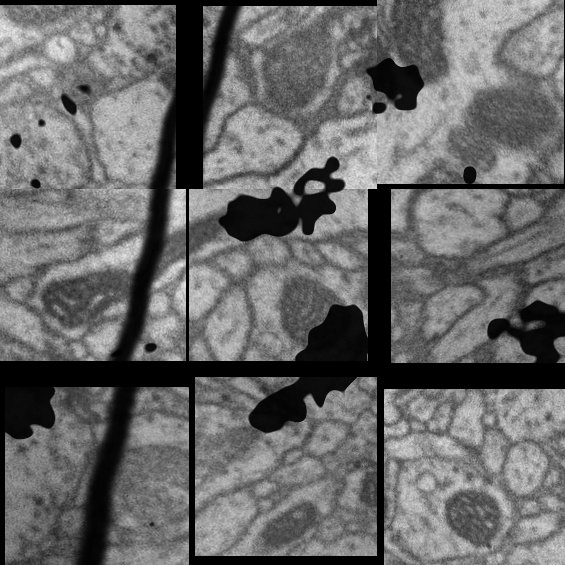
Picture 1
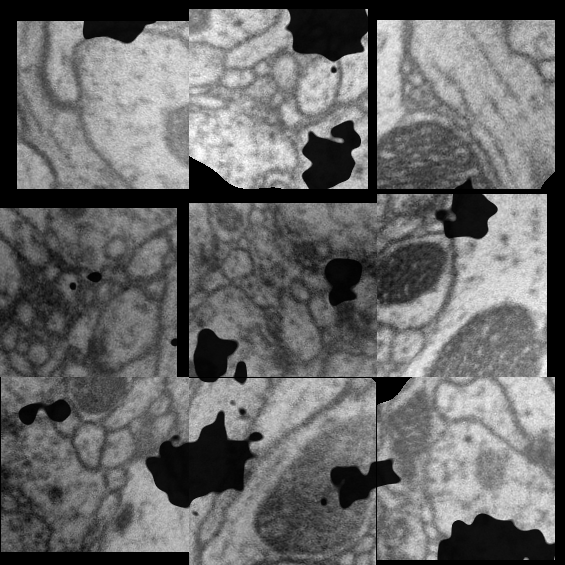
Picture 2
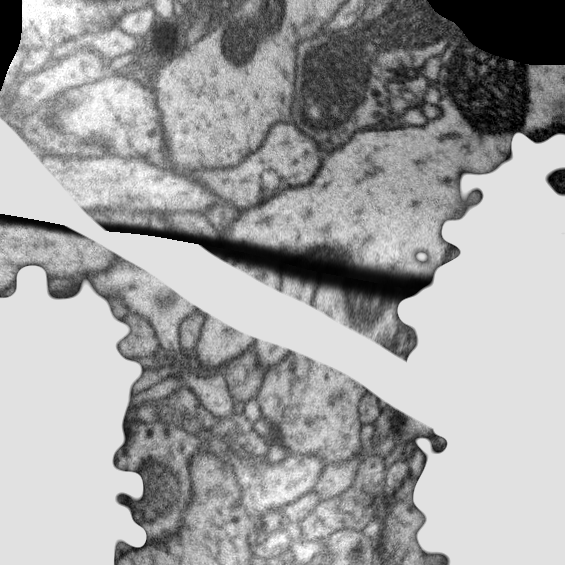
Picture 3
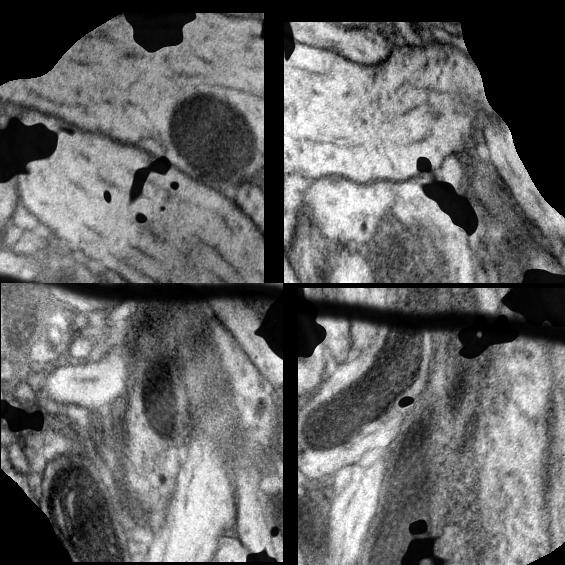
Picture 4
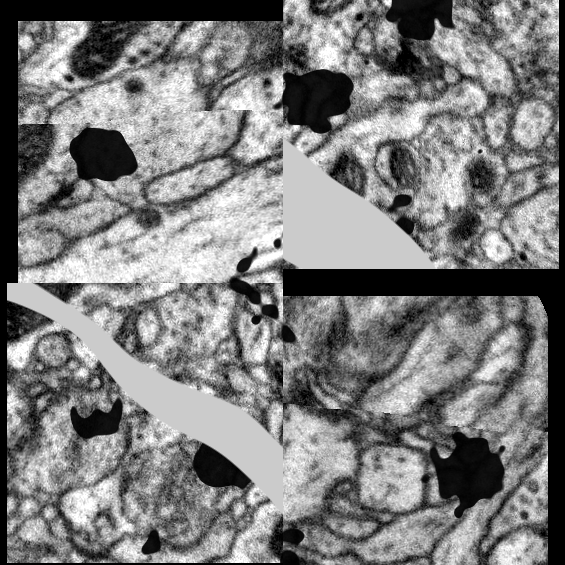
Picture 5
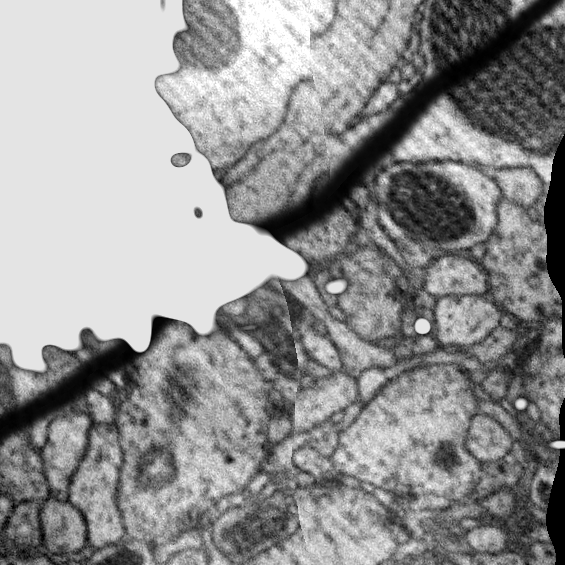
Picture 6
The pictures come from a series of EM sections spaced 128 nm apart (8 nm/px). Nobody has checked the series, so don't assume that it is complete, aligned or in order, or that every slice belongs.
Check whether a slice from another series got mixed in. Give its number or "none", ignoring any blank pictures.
4

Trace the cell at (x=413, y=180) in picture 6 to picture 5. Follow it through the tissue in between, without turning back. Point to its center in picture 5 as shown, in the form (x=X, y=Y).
(x=395, y=478)

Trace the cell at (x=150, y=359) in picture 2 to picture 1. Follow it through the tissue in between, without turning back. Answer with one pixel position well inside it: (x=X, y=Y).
(x=108, y=337)

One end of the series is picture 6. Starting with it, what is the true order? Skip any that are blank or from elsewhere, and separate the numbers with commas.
6, 2, 3, 1, 5

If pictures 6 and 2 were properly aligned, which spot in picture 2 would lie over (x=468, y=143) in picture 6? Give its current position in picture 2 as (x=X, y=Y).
(x=445, y=329)

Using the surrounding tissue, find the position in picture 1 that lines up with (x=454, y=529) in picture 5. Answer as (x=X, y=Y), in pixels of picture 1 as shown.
(x=509, y=265)

